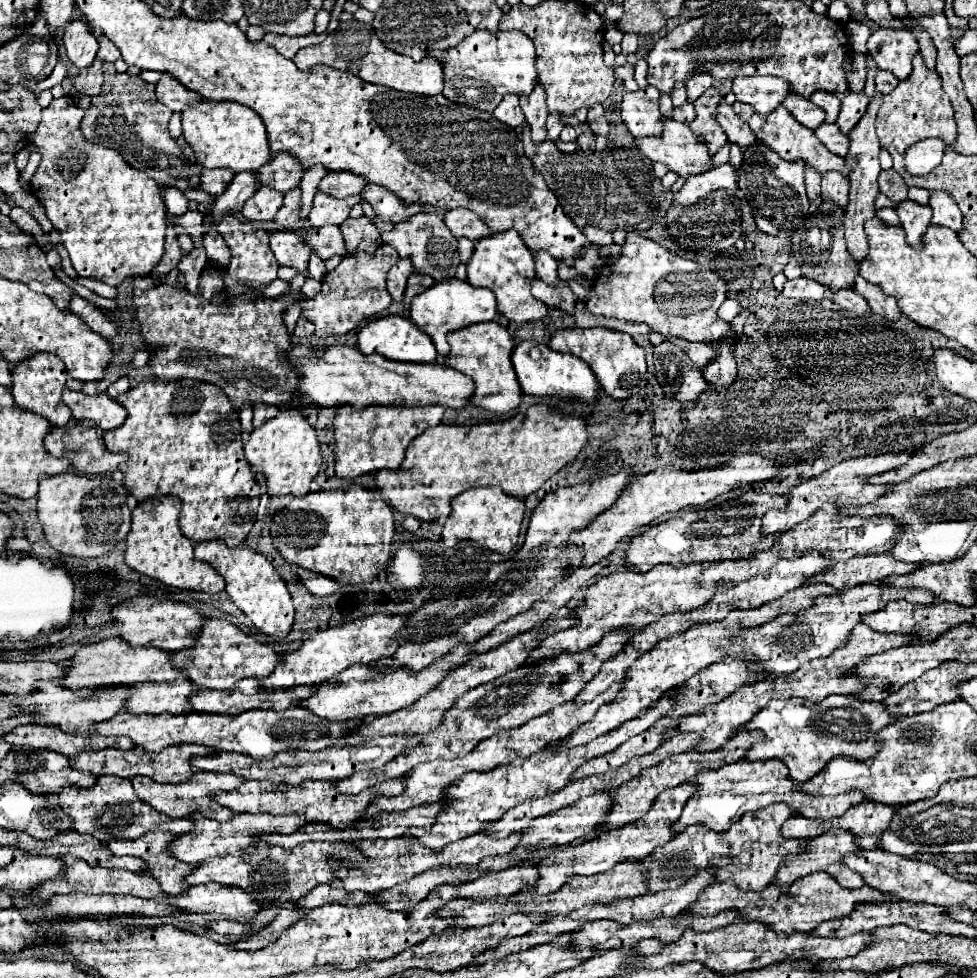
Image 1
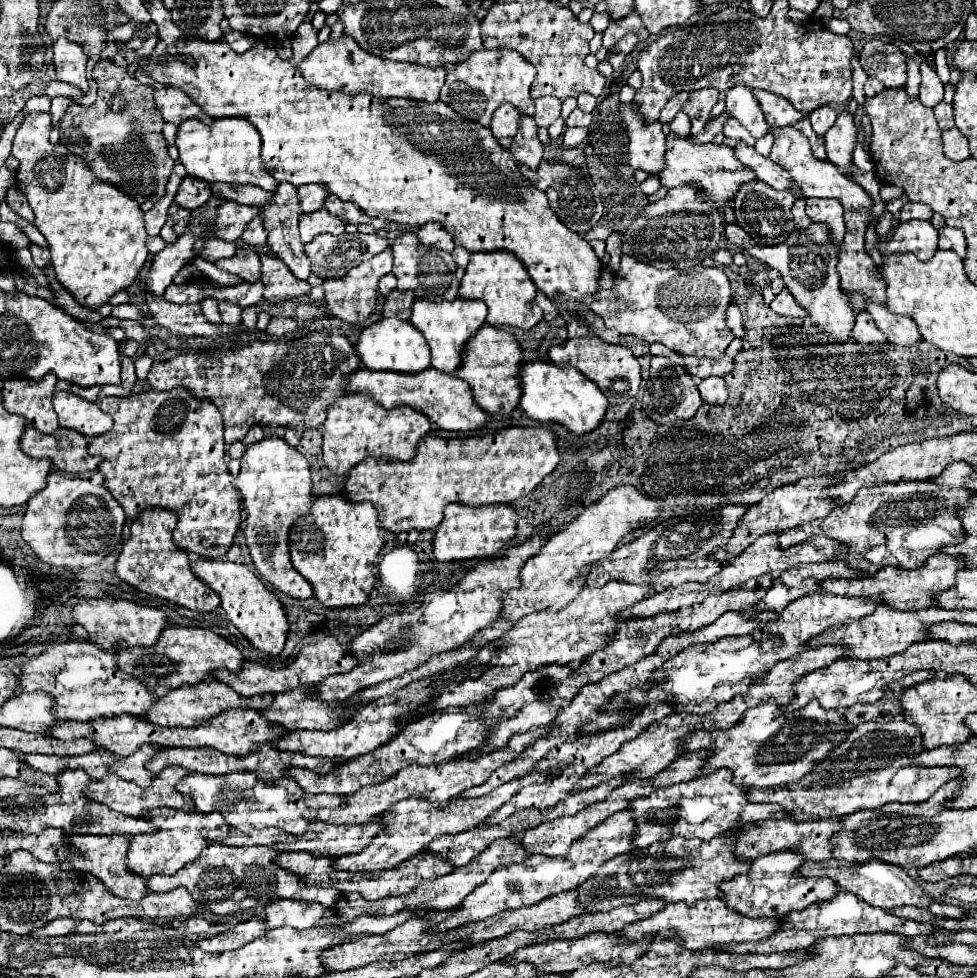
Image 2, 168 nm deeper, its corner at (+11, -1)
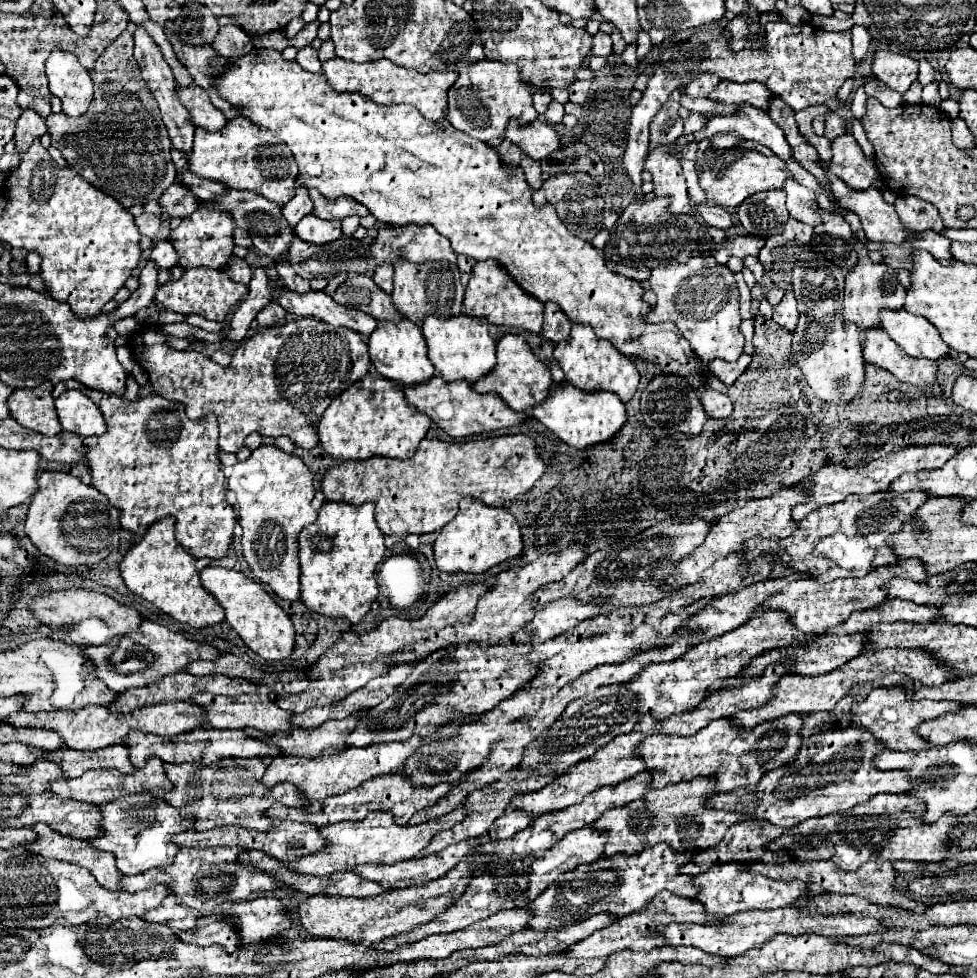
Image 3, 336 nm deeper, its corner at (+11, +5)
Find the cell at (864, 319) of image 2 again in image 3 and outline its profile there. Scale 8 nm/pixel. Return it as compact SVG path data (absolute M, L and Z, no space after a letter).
M873 329L865 335L863 357L867 363L887 369L891 375L895 375L895 379L909 385L931 387L935 383L939 361L905 355L905 351L901 351L901 347L897 347L897 343L893 343L893 339L883 329Z

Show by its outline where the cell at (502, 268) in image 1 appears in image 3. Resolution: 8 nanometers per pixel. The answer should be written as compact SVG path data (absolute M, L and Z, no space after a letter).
M481 261L473 267L469 285L465 289L465 315L487 319L493 325L517 327L531 333L541 333L543 329L543 303L529 297L495 261Z

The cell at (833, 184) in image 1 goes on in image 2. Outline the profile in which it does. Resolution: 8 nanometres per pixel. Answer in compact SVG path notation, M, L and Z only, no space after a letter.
M807 199L807 215L811 221L823 221L829 225L831 241L839 247L845 235L843 205L837 199Z

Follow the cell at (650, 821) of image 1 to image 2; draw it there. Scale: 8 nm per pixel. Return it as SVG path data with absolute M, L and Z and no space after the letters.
M625 809L625 811L619 811L613 817L605 819L601 825L593 827L585 837L575 841L573 847L569 849L569 853L563 857L529 855L523 863L499 867L493 871L493 875L483 885L479 885L473 893L469 893L465 897L465 901L461 903L461 909L453 917L449 917L447 921L437 925L437 931L447 931L447 929L461 927L465 923L483 921L499 911L535 905L535 903L543 901L545 897L551 897L561 891L577 887L577 885L581 885L581 881L587 881L589 877L593 877L593 873L597 873L597 869L605 861L609 861L609 857L617 857L621 853L631 851L633 833L637 833L637 827L633 825L633 813L629 813L629 809Z

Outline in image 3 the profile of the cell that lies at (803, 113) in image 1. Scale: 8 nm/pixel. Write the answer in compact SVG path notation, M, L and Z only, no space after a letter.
M721 81L717 91L713 91L713 97L709 95L707 99L719 101L719 103L735 103L735 105L753 105L759 109L765 109L769 105L769 89L765 89L761 83L751 81L751 83L733 83L733 81Z

